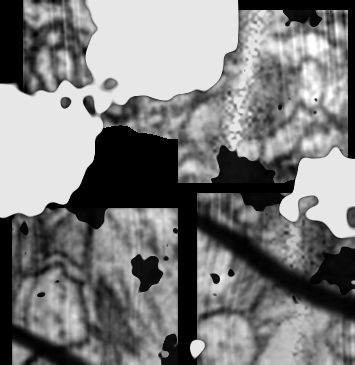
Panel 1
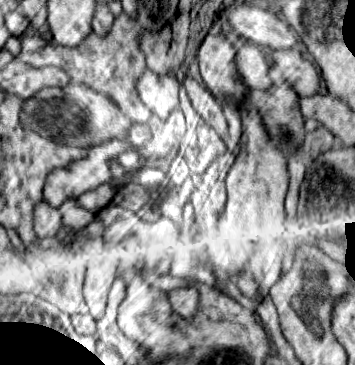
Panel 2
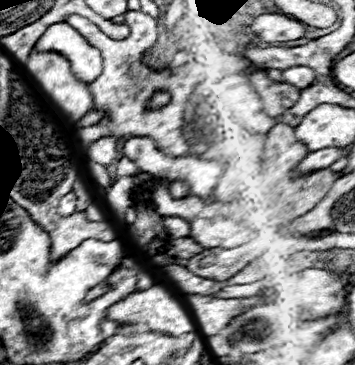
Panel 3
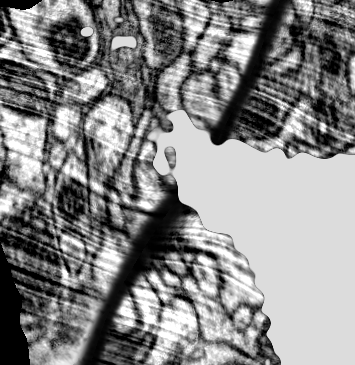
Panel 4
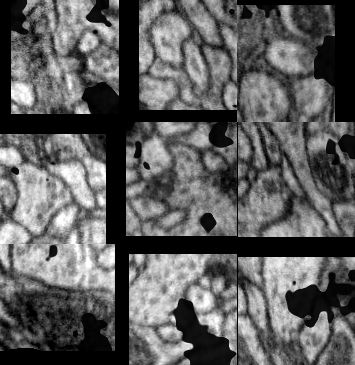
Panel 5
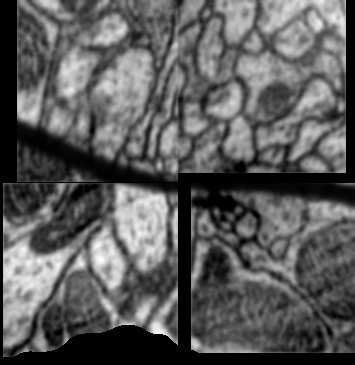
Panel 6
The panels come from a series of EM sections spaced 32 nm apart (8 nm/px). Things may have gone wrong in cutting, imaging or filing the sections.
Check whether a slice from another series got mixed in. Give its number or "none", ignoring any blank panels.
1

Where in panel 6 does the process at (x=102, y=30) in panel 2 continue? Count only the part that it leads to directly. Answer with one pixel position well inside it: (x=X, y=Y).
(x=211, y=46)

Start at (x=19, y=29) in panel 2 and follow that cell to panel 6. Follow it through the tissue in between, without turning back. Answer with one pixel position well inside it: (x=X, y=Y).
(x=314, y=21)

